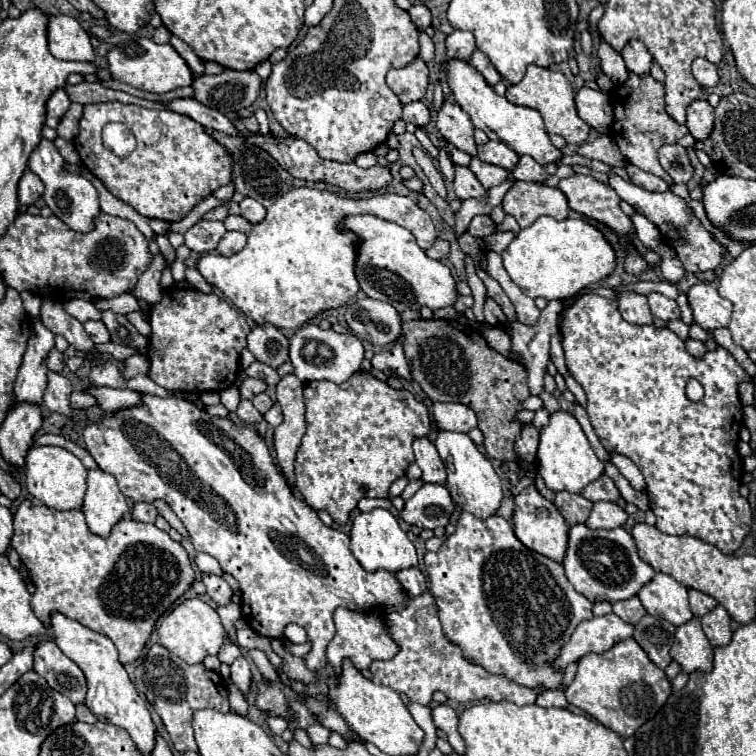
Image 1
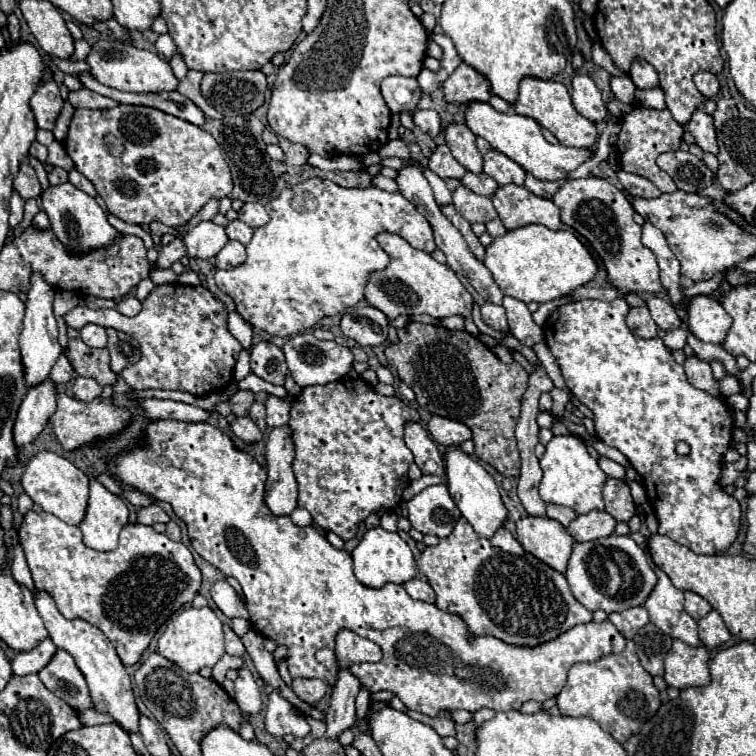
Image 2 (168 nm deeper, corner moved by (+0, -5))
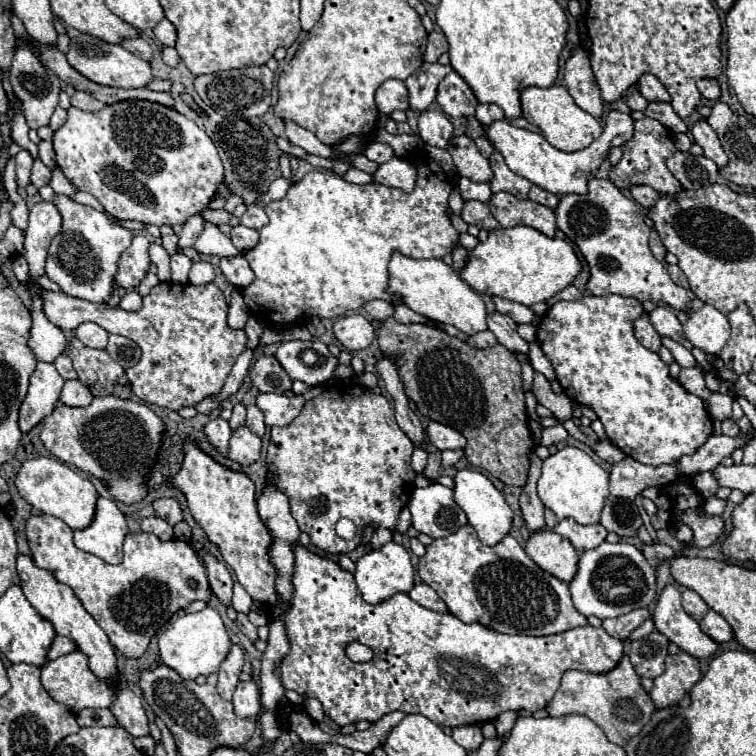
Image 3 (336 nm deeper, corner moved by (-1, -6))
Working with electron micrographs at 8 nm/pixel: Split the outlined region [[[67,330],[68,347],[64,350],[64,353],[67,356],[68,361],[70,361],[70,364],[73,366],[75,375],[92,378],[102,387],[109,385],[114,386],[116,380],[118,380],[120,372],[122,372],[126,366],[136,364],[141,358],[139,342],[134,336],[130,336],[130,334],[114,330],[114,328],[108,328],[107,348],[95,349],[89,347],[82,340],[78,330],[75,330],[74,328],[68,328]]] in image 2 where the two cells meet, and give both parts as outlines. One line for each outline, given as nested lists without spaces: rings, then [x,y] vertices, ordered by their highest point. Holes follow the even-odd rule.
[[[68,328],[65,355],[73,366],[75,375],[92,378],[100,386],[114,386],[119,374],[111,370],[111,356],[107,348],[95,349],[89,347],[74,328]]]
[[[114,328],[107,329],[107,349],[111,356],[111,370],[119,375],[126,366],[136,364],[141,358],[138,340]]]

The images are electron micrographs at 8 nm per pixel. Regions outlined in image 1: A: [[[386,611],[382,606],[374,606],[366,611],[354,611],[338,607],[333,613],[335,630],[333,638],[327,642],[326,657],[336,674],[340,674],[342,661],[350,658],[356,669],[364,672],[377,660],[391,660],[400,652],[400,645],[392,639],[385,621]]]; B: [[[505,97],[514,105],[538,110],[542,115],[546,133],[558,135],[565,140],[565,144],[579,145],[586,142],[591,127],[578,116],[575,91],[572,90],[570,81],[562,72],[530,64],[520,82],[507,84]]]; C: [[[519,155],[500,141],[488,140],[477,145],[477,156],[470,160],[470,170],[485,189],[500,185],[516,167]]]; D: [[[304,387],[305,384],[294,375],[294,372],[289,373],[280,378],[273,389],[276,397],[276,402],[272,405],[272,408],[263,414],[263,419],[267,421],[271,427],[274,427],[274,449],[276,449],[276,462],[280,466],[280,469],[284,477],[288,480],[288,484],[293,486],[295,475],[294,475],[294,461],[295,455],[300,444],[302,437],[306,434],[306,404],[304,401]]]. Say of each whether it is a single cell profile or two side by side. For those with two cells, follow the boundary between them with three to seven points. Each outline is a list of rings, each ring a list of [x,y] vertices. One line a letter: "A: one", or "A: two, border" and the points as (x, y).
A: one
B: one
C: two, border (477, 155), (483, 161), (503, 166), (510, 172)
D: two, border (276, 401), (282, 411), (282, 421), (275, 428)

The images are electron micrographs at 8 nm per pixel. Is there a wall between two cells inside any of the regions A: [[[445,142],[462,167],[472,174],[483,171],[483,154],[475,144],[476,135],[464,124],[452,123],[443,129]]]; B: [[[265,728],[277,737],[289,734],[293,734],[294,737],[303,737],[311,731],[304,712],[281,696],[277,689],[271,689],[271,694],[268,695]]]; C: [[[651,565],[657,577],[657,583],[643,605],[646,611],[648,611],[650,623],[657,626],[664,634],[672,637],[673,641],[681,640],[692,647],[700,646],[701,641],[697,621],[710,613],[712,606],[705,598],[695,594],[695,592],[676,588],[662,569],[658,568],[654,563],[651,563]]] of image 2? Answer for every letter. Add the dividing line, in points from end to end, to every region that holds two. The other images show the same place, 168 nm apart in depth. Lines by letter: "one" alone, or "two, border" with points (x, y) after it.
A: one
B: one
C: two, border (683, 591), (683, 609), (696, 621)

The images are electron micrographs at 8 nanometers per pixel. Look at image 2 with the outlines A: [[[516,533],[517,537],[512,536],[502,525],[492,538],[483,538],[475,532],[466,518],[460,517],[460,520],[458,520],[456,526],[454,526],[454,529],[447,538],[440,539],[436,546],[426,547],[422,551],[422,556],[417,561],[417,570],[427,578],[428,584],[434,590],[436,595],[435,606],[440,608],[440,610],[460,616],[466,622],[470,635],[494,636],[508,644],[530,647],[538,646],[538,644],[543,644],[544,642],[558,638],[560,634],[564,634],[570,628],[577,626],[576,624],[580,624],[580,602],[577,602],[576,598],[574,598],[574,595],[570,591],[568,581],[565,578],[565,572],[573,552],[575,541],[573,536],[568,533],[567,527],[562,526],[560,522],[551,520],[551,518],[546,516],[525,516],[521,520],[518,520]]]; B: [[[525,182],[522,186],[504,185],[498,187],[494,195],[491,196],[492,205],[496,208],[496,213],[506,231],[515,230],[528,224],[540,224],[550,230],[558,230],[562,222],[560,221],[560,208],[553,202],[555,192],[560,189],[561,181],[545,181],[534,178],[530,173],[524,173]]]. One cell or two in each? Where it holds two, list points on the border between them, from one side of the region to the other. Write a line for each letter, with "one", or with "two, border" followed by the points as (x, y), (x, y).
A: two, border (517, 537), (517, 541), (527, 551), (564, 574)
B: two, border (522, 185), (535, 195), (552, 199)

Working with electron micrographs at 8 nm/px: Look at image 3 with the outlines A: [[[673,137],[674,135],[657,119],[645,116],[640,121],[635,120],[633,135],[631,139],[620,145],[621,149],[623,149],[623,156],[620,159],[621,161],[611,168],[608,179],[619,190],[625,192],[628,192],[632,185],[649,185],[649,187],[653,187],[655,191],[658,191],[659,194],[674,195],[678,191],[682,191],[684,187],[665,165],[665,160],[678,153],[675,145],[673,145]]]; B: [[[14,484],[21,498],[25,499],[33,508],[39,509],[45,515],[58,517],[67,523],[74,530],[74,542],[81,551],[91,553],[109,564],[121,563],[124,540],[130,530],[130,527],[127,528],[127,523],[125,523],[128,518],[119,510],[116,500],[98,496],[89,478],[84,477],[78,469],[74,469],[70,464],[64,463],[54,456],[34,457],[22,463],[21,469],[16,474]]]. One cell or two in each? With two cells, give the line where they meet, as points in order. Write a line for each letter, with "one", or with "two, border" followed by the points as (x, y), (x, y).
A: one
B: two, border (98, 496), (90, 523), (83, 528), (74, 530)

